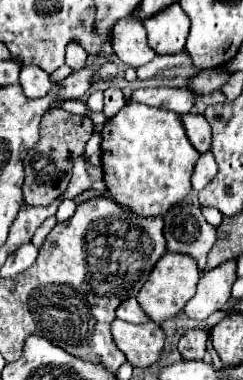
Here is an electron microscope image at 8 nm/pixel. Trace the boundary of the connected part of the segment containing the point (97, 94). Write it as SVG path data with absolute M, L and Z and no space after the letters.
M94 91L94 93L88 97L88 101L86 101L90 113L100 113L100 111L102 111L102 103L104 103L104 93L102 93L102 91Z

